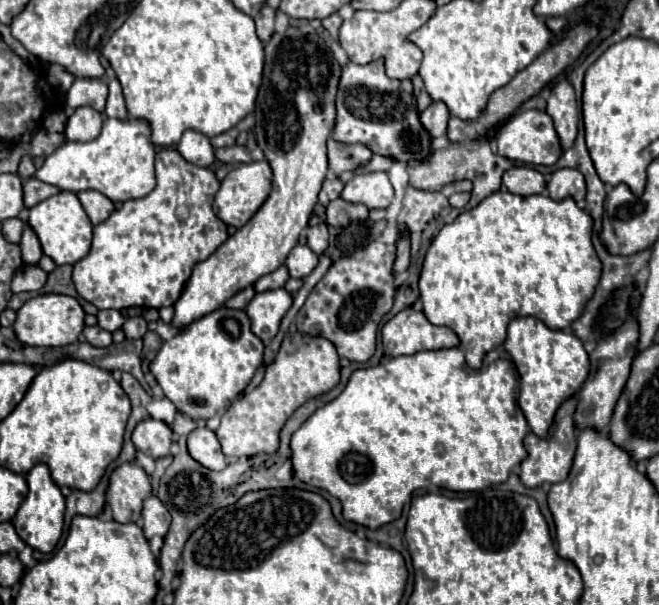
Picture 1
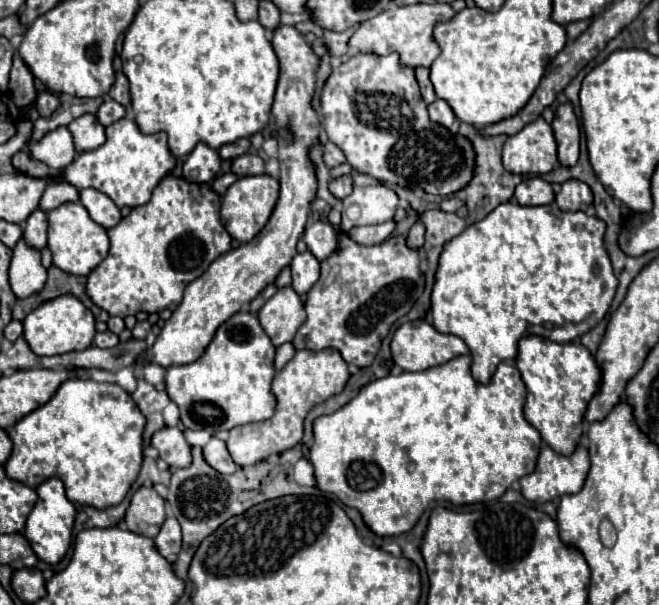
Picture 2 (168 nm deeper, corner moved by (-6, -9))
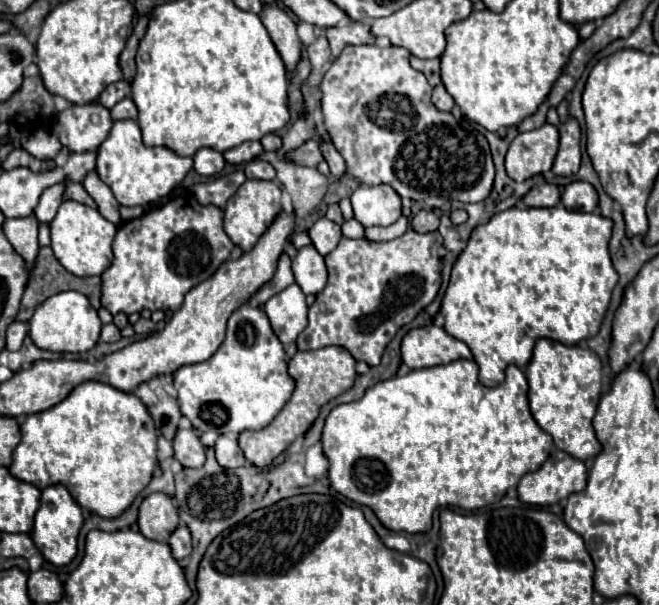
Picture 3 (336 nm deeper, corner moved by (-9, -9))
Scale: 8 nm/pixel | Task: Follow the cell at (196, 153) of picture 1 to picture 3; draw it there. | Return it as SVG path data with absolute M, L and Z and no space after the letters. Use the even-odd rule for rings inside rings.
M201 148L193 156L193 160L195 160L195 172L201 174L201 176L207 176L207 178L219 174L223 170L223 166L225 166L223 154L213 150L213 148Z

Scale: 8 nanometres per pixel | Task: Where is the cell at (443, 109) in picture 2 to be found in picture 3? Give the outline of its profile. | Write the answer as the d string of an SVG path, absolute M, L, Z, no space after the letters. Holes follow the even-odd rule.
M439 84L439 86L433 88L433 104L435 104L439 110L443 110L443 112L451 112L451 108L455 106L451 94L445 90L443 84Z

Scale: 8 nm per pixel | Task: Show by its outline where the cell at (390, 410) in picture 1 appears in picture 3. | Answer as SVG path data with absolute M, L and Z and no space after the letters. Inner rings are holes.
M455 360L455 362L445 364L445 366L433 366L433 368L423 368L423 370L411 370L402 363L393 378L389 378L385 382L379 382L373 388L369 388L361 400L347 402L347 404L341 404L341 406L333 408L331 414L327 416L327 422L325 422L325 428L323 428L323 452L325 452L325 456L329 458L329 464L331 464L331 468L329 468L331 486L339 494L343 494L345 498L349 498L357 504L369 506L377 514L377 518L381 520L381 524L385 528L389 528L393 532L409 532L409 534L427 532L431 528L433 512L439 506L461 506L463 510L475 510L475 508L483 508L487 504L499 502L511 486L517 486L521 476L525 476L527 472L537 470L547 460L551 446L553 446L551 436L547 432L543 432L531 416L529 402L527 402L525 372L519 370L517 366L509 366L505 370L505 382L495 386L495 388L487 388L487 386L479 384L477 364L473 360Z

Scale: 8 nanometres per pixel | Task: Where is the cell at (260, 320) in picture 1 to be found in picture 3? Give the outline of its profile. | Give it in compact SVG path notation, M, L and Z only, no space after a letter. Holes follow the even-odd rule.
M297 284L287 286L275 298L269 298L265 312L269 322L283 344L291 344L307 326L307 302Z

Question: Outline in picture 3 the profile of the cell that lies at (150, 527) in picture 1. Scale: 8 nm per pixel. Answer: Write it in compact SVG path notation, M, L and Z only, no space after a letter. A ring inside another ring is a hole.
M181 524L181 526L171 534L169 546L171 546L173 556L175 556L177 560L185 560L185 558L191 554L191 550L193 550L193 546L191 546L191 532L187 530L185 524Z

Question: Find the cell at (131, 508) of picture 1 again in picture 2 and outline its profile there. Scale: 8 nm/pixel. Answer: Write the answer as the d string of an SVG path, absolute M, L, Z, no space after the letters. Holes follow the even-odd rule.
M138 488L126 510L126 526L130 532L154 538L166 518L164 498L154 488Z

